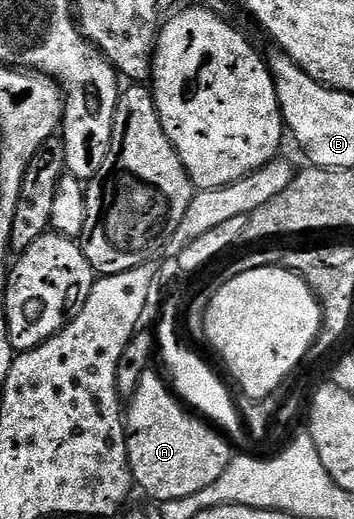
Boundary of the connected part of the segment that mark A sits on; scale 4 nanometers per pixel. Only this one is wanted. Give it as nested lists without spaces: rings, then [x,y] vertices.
[[[144,372],[127,402],[124,442],[135,488],[153,497],[153,502],[167,503],[186,499],[186,495],[194,495],[202,491],[202,487],[210,487],[210,483],[226,471],[234,450],[211,424],[205,423],[181,404],[163,376],[160,378],[152,372]]]

